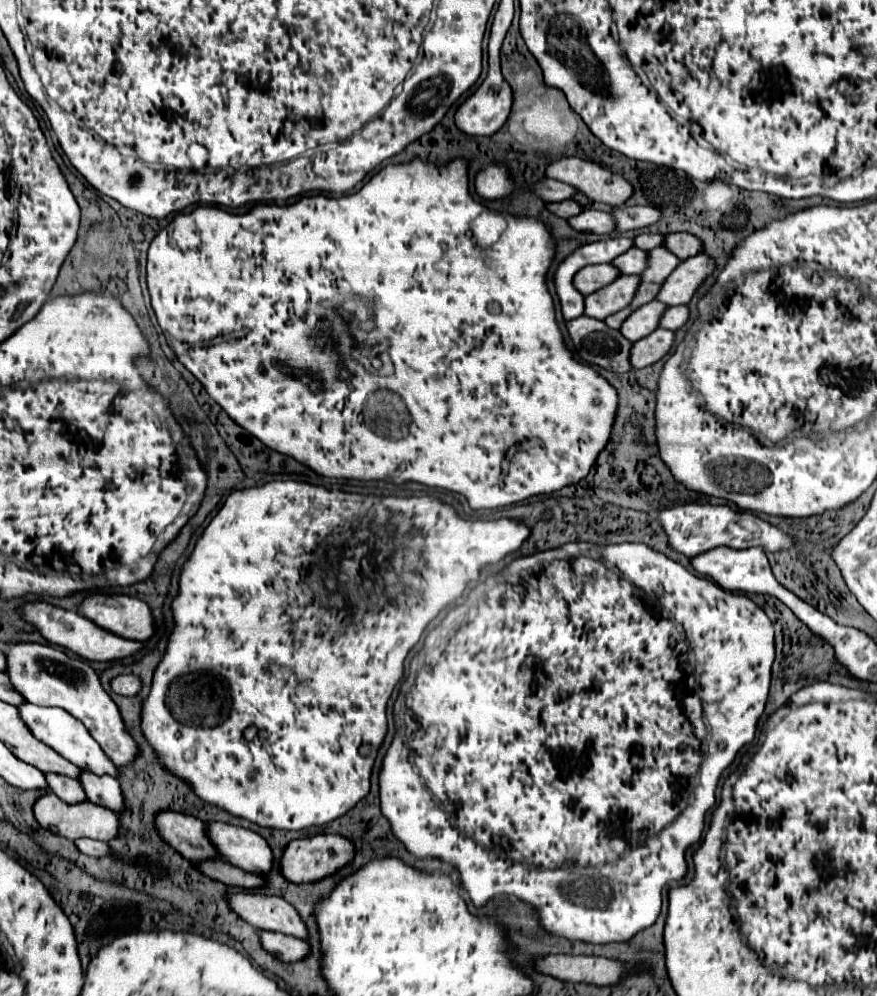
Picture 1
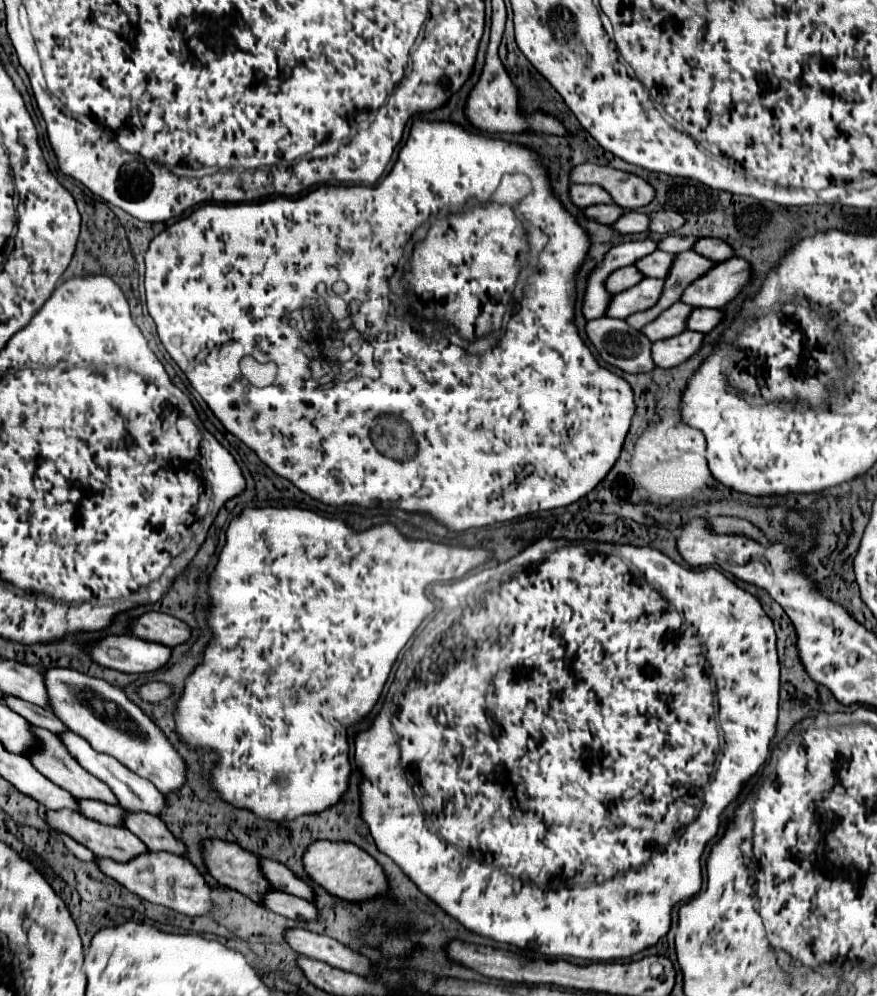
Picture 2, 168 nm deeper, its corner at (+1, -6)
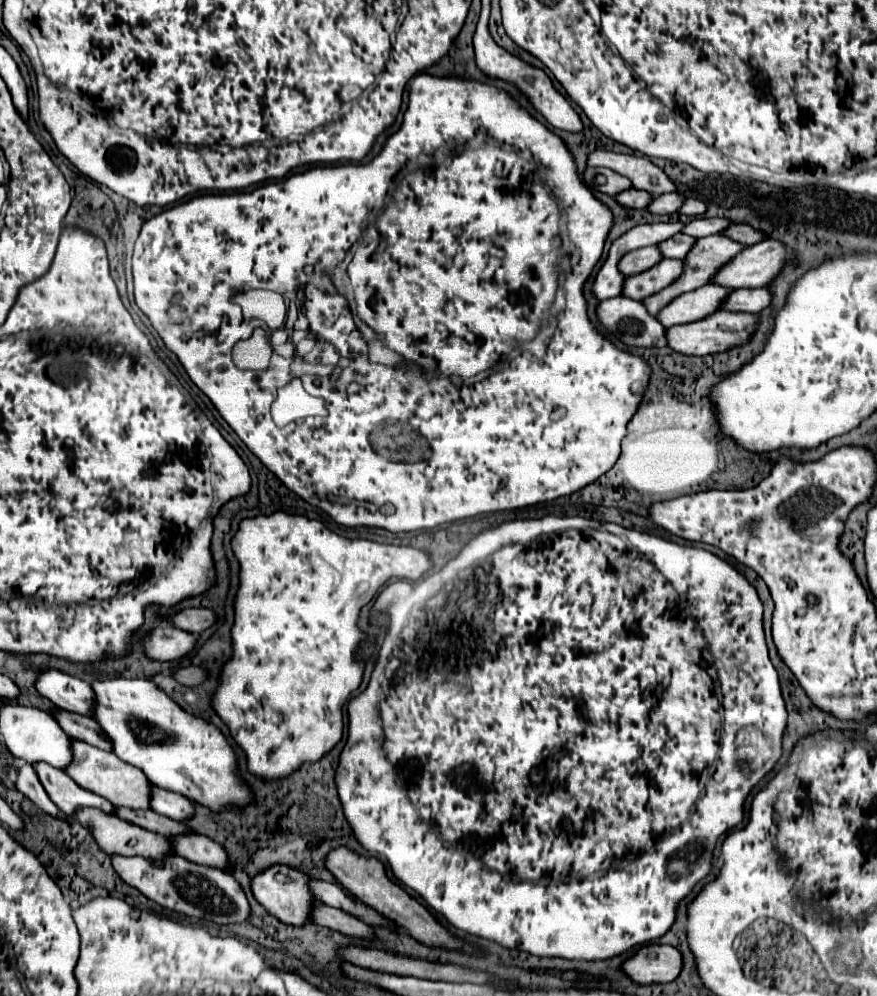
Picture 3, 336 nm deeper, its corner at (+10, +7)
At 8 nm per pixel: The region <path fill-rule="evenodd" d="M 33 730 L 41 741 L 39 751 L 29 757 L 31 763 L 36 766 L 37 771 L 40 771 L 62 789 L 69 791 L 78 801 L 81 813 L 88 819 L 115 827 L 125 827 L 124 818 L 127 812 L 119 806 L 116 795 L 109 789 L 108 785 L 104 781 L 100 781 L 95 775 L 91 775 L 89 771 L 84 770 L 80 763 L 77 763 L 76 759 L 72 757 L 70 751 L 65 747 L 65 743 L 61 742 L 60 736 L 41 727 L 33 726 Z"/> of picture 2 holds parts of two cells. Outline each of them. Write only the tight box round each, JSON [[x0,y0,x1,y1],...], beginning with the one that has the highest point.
[[29,726,119,806],[77,799,127,827]]

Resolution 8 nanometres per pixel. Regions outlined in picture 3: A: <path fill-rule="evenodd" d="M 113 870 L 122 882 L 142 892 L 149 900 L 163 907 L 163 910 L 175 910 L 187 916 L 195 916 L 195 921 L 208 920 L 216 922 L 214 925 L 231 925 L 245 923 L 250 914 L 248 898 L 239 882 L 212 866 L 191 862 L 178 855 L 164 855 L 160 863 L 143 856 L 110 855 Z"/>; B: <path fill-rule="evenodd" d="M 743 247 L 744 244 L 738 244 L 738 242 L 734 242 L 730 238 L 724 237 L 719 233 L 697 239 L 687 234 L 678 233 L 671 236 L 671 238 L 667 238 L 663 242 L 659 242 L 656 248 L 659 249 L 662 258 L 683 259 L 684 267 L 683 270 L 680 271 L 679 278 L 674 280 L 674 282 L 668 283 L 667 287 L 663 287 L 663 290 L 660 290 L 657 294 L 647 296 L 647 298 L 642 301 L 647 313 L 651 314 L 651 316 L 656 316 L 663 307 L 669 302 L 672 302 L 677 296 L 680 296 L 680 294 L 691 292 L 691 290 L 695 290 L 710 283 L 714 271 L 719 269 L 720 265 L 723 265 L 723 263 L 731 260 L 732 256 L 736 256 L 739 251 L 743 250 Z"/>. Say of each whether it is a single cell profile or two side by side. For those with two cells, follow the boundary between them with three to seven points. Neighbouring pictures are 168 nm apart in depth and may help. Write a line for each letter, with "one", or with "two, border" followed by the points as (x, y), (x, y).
A: one
B: two, border (696, 239), (689, 249), (683, 258)

